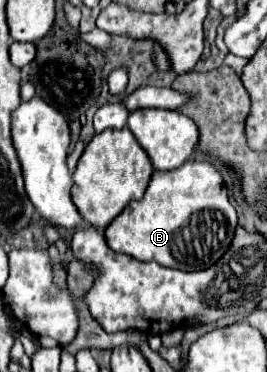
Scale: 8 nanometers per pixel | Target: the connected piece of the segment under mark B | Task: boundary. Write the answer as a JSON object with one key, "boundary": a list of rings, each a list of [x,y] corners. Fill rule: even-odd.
{"boundary":[[[186,162],[178,170],[160,172],[156,170],[150,178],[150,184],[146,188],[146,194],[142,200],[136,200],[124,208],[120,216],[112,220],[112,224],[106,228],[106,242],[114,252],[128,254],[140,262],[158,262],[160,266],[178,268],[186,272],[196,272],[210,268],[216,264],[224,252],[228,250],[234,230],[236,230],[238,218],[236,208],[230,204],[226,184],[222,180],[222,174],[212,162]]]}

